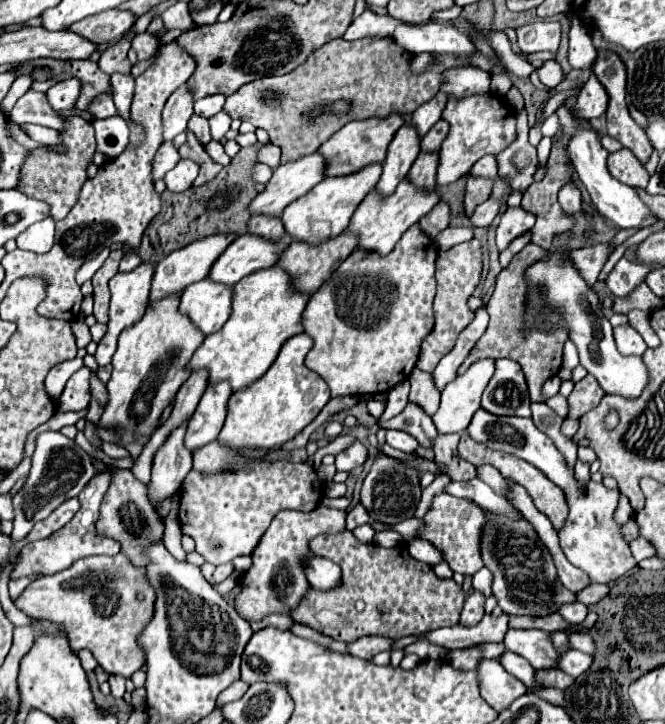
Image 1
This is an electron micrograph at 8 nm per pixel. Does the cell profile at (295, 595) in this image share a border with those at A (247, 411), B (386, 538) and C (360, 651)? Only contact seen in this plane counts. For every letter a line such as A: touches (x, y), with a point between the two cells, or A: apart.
A: apart
B: apart
C: apart

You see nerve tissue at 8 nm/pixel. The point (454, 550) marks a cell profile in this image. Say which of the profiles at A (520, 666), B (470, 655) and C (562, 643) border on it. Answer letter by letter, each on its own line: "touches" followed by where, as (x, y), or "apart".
A: apart
B: apart
C: apart

